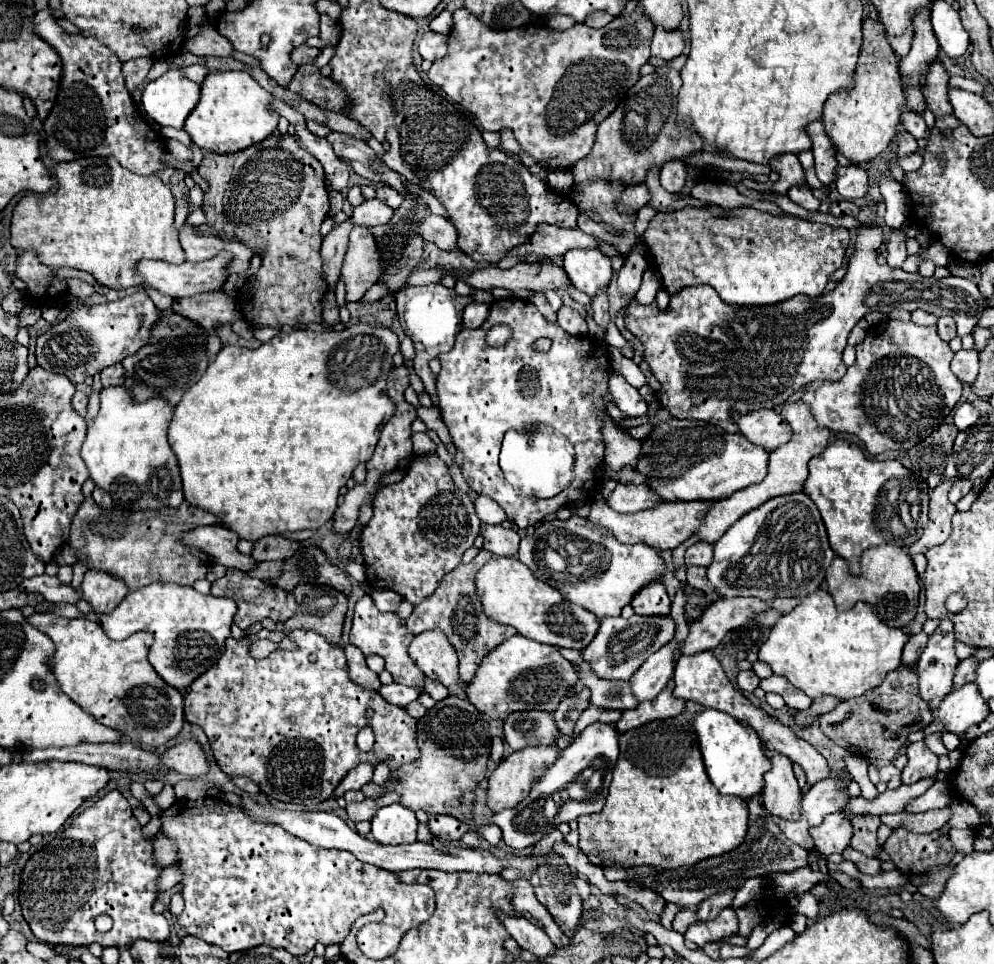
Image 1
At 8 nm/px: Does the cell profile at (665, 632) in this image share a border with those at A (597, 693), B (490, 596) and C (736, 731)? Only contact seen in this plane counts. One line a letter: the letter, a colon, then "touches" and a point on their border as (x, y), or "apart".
A: touches (594, 672)
B: touches (592, 638)
C: apart

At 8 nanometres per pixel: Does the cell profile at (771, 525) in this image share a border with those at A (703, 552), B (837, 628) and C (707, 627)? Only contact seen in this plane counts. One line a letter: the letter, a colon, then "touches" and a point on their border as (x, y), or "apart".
A: touches (713, 555)
B: touches (812, 592)
C: touches (746, 596)

